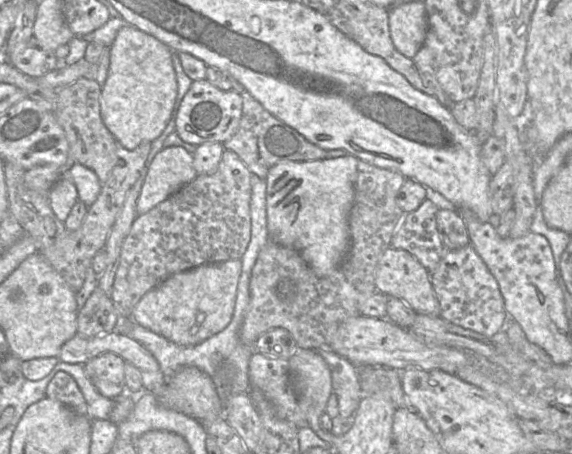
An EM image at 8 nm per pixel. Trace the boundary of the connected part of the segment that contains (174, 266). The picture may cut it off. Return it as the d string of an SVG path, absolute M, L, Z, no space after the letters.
M225 149L214 173L198 174L158 206L134 219L121 247L109 297L120 317L131 317L133 308L142 296L173 274L206 263L242 258L251 239L251 176L252 173L240 157L234 151Z

